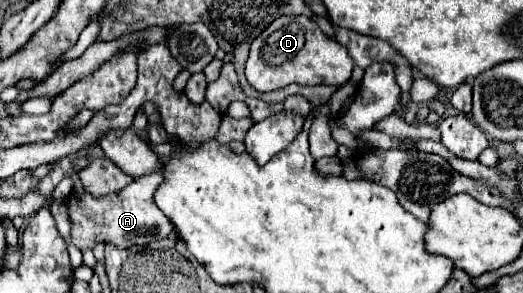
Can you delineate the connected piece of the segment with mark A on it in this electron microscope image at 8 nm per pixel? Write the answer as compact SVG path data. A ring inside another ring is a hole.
M158 172L144 174L136 178L132 184L128 184L128 188L122 188L122 192L118 194L112 192L102 198L94 198L86 190L78 192L76 188L72 188L66 202L70 224L72 224L72 230L70 230L72 244L80 252L84 252L84 250L92 250L96 244L112 244L116 248L130 248L130 246L142 246L142 244L150 244L154 240L166 238L174 228L170 220L160 212L160 208L152 204L152 196L160 182L162 182L162 176Z

